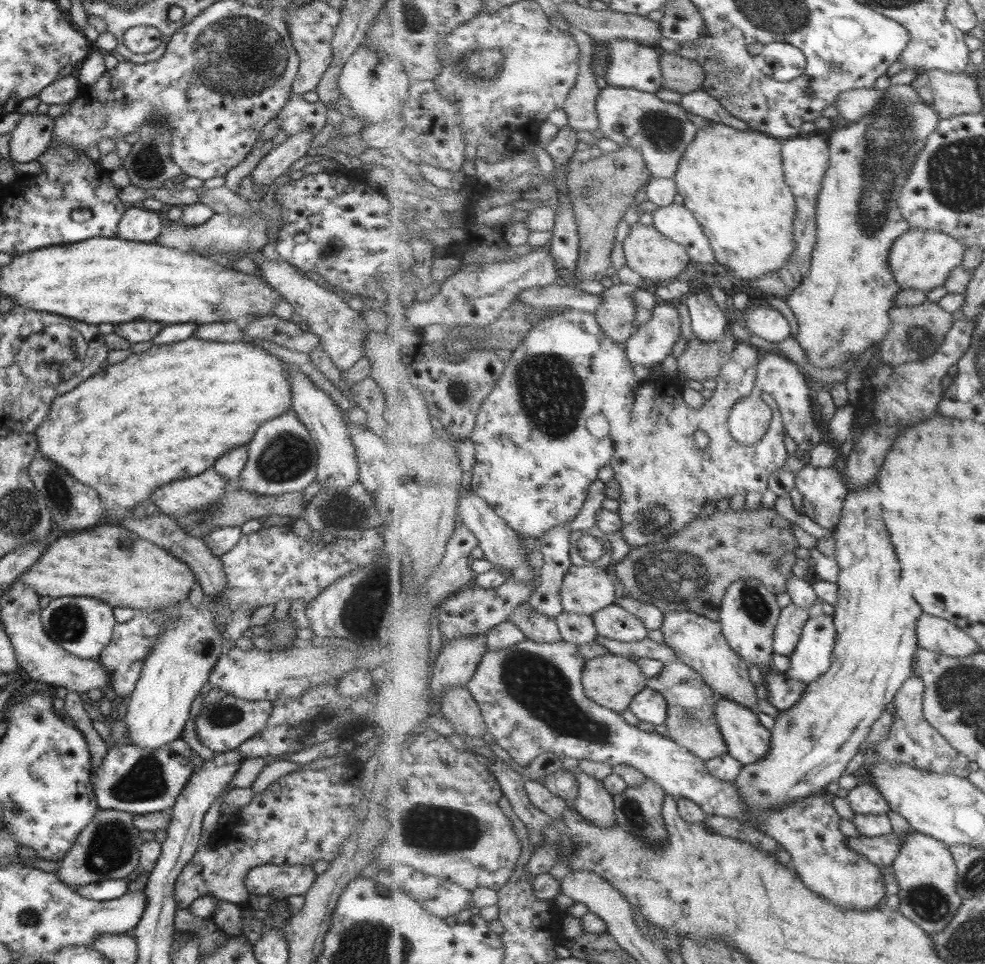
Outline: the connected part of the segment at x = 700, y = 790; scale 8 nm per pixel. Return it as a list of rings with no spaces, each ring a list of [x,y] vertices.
[[[528,640],[519,642],[513,647],[507,647],[507,649],[499,649],[499,651],[489,651],[486,649],[486,653],[483,655],[482,661],[479,663],[473,678],[467,685],[472,692],[473,698],[479,703],[480,709],[486,725],[488,726],[488,732],[492,734],[496,744],[506,750],[509,756],[522,766],[531,764],[537,756],[545,754],[545,752],[554,752],[559,756],[568,756],[580,760],[589,759],[595,762],[606,762],[615,765],[631,765],[646,774],[647,778],[653,779],[657,784],[663,787],[663,790],[669,795],[681,796],[681,798],[688,798],[696,802],[708,815],[723,816],[730,819],[738,818],[739,814],[746,812],[746,804],[740,795],[739,789],[735,786],[734,782],[724,781],[720,778],[714,777],[709,771],[706,765],[706,760],[699,758],[693,751],[689,750],[686,746],[681,746],[676,739],[671,739],[666,733],[658,734],[656,731],[646,732],[645,730],[639,730],[635,725],[629,724],[623,720],[621,713],[616,710],[611,710],[609,707],[601,706],[600,703],[595,702],[592,698],[589,698],[584,691],[584,682],[582,677],[584,674],[584,668],[586,665],[586,659],[579,654],[577,645],[571,642],[555,642],[555,643],[541,643]]]

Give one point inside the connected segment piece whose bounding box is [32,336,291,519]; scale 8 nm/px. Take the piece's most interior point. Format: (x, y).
(168, 414)

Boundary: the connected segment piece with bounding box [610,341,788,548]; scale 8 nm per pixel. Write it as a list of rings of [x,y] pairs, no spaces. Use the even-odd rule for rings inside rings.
[[[738,341],[729,363],[721,370],[715,380],[717,383],[711,398],[701,410],[693,410],[681,394],[685,386],[677,379],[660,377],[652,380],[642,380],[637,388],[637,402],[632,411],[633,422],[625,426],[625,434],[615,434],[615,456],[610,466],[614,470],[614,478],[620,485],[620,497],[617,512],[621,515],[622,525],[619,534],[631,545],[637,548],[649,544],[663,544],[671,537],[685,530],[689,524],[697,520],[703,512],[705,504],[715,504],[723,498],[737,494],[746,495],[749,492],[763,493],[769,486],[769,476],[783,468],[787,462],[785,448],[784,420],[776,399],[767,392],[762,392],[764,402],[772,409],[770,428],[761,442],[753,445],[740,444],[728,430],[728,418],[733,406],[749,397],[756,388],[757,363],[760,362],[761,351],[748,342]],[[697,430],[703,430],[710,439],[709,448],[701,450],[695,442]]]

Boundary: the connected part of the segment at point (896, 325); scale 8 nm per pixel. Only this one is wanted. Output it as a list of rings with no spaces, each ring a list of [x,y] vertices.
[[[925,300],[920,305],[893,307],[890,312],[893,324],[881,342],[879,360],[891,365],[915,362],[934,352],[952,329],[958,314],[941,308],[937,303]]]

